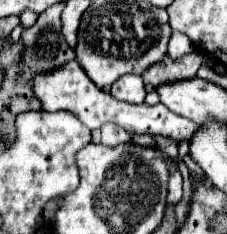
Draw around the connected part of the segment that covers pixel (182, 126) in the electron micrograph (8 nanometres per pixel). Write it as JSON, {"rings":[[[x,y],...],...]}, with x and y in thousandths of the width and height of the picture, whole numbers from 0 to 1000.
{"rings":[[[335,256],[291,265],[282,282],[256,282],[247,299],[220,299],[203,316],[159,316],[159,333],[141,350],[141,393],[159,402],[159,419],[176,427],[194,470],[220,470],[220,479],[308,470],[396,556],[441,547],[467,521],[511,521],[573,573],[590,573],[590,564],[599,573],[714,573],[714,581],[749,581],[784,607],[802,607],[811,590],[846,590],[846,573],[872,556],[863,521],[828,513],[828,504],[793,504],[784,487],[749,479],[722,444],[687,444],[687,453],[573,444],[573,436],[529,436],[529,427],[493,419],[485,393],[458,393],[405,359],[405,342],[370,316],[370,299],[352,291],[352,274]]]}

